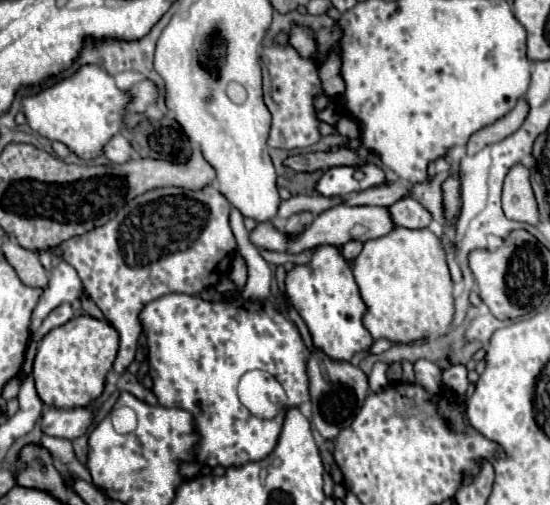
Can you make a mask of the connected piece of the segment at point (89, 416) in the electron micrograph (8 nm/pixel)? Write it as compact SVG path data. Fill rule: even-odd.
M45 409L41 415L41 431L51 437L77 439L81 437L93 421L93 413L89 409Z

